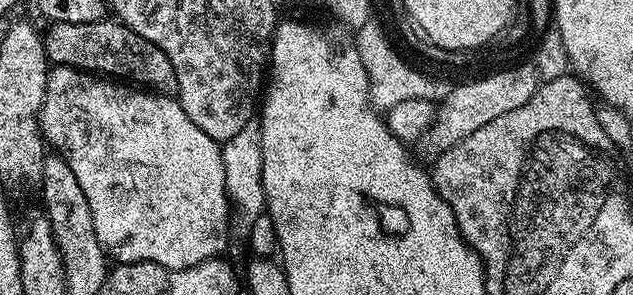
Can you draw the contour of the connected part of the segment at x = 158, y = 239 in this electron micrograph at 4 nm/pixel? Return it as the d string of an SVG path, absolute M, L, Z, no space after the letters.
M54 66L49 72L49 80L47 81L47 89L45 90L45 100L41 106L41 134L48 146L54 152L67 161L67 165L71 165L71 170L75 172L75 177L79 177L79 186L83 189L83 197L87 197L87 205L91 205L91 221L95 221L95 237L99 237L101 248L105 250L106 256L112 257L117 263L130 263L131 261L155 261L159 265L163 265L169 272L178 271L179 269L187 269L191 265L199 265L207 259L216 259L226 254L230 243L229 228L231 224L231 204L228 196L225 194L224 185L224 163L221 160L222 144L215 142L211 137L207 137L207 133L203 133L203 129L199 129L199 125L195 125L195 121L191 121L191 117L187 117L187 113L182 109L180 102L173 95L158 95L148 89L138 89L133 85L122 85L120 82L114 81L109 77L98 77L96 74L79 71L76 67L58 67Z

